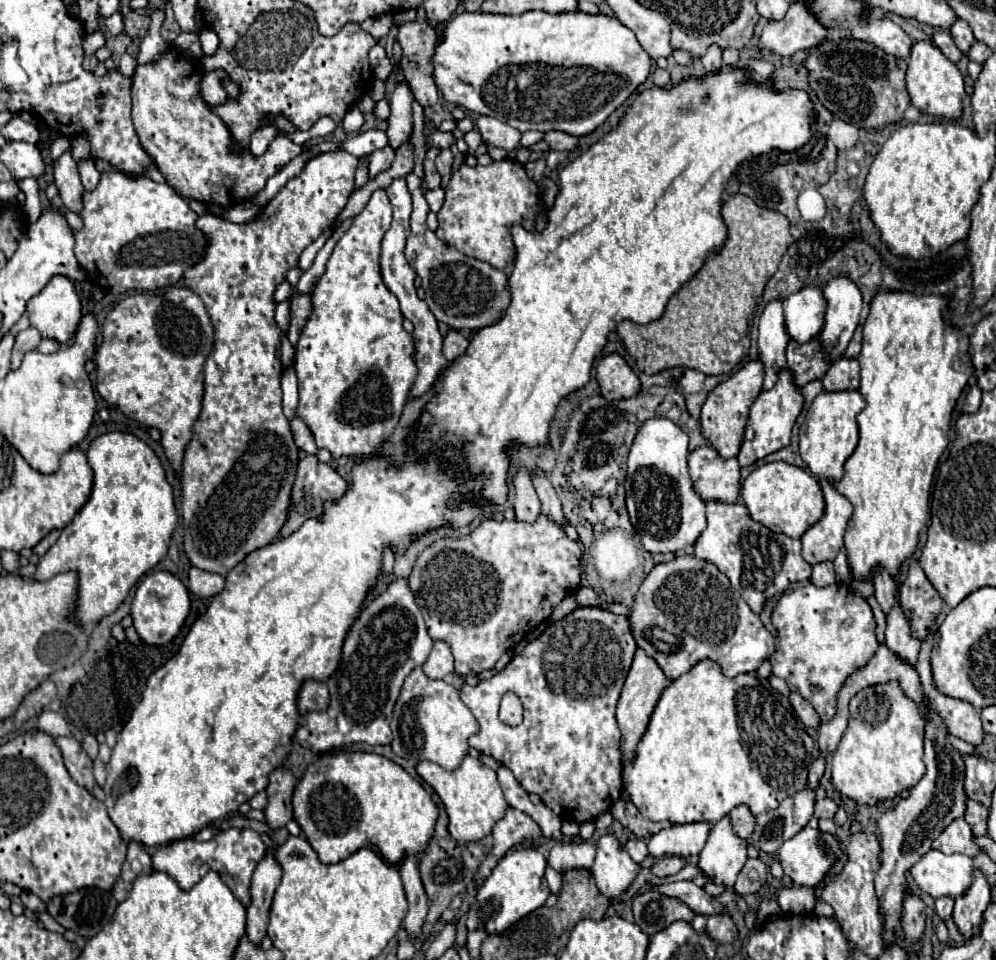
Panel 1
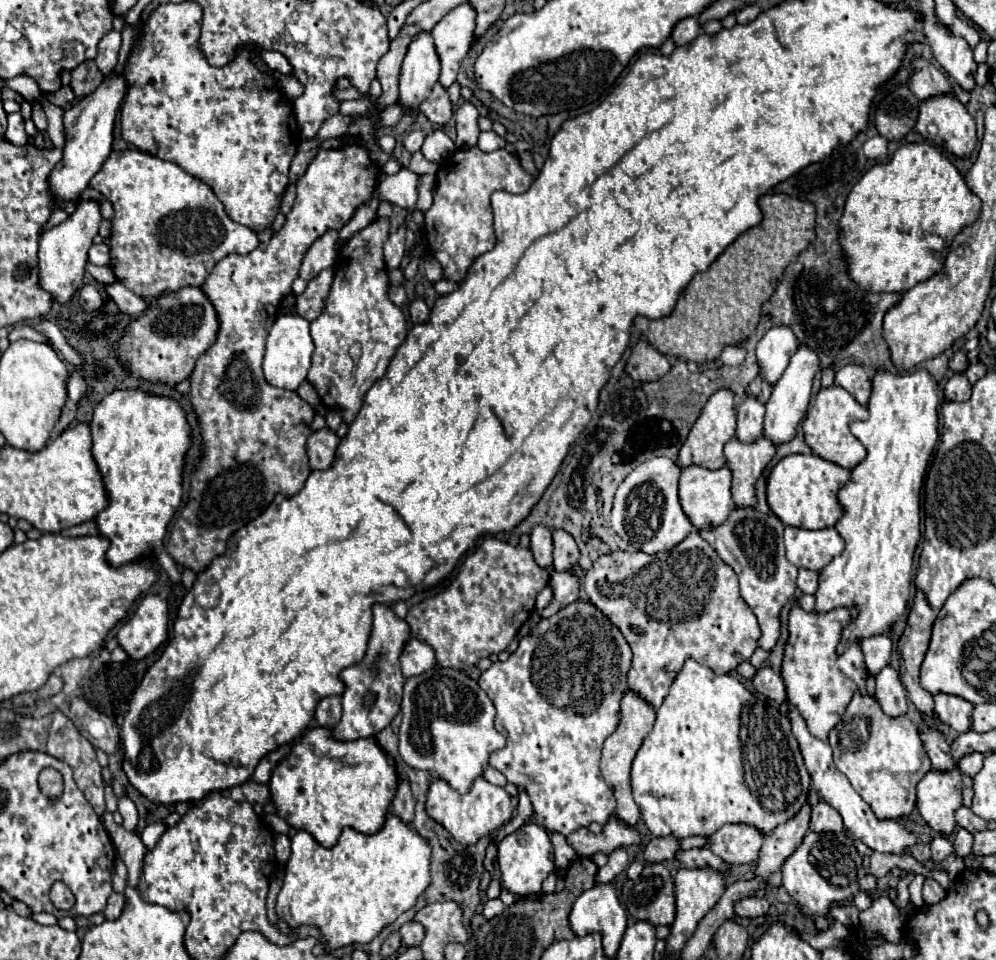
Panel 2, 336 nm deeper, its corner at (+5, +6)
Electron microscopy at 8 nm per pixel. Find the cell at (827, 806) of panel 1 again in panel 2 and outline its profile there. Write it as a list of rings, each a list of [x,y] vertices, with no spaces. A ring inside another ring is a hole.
[[[819,800],[819,804],[813,806],[813,812],[811,812],[811,830],[813,832],[841,832],[843,830],[841,814],[835,808],[831,808],[827,802]]]

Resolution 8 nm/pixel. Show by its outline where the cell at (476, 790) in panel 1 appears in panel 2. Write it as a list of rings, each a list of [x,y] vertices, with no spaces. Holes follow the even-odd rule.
[[[435,778],[427,796],[427,814],[443,824],[459,844],[475,844],[481,836],[489,836],[503,824],[507,824],[511,820],[513,806],[509,794],[501,786],[489,784],[485,778],[477,778],[473,788],[465,796],[453,790],[445,780]]]

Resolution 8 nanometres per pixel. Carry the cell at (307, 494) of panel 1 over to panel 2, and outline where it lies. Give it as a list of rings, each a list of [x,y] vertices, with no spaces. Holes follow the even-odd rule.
[[[331,428],[315,430],[307,440],[307,456],[313,470],[325,470],[335,460],[335,450],[339,444],[339,436]]]

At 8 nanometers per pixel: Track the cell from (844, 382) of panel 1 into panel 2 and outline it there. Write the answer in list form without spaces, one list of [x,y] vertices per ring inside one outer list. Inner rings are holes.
[[[847,364],[835,374],[835,384],[845,388],[861,406],[867,406],[871,396],[871,374],[859,364]]]

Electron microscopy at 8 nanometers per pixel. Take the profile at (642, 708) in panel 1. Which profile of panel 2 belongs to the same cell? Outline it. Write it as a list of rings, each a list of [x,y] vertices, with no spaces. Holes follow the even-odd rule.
[[[629,690],[629,692],[625,692],[625,696],[621,700],[621,724],[617,726],[617,730],[603,744],[601,774],[603,774],[605,782],[607,782],[607,786],[615,794],[615,800],[617,800],[617,818],[623,820],[627,826],[635,826],[637,820],[639,820],[639,806],[635,804],[635,800],[631,796],[631,782],[629,782],[631,762],[633,762],[637,750],[641,748],[645,736],[651,732],[653,722],[655,722],[653,708],[645,700],[641,700],[637,694],[633,694]]]

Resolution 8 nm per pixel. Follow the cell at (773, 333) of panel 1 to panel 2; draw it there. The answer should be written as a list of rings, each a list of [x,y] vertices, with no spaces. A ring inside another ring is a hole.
[[[745,398],[737,406],[737,434],[735,438],[743,444],[753,444],[757,438],[763,436],[763,416],[765,404],[755,398]]]

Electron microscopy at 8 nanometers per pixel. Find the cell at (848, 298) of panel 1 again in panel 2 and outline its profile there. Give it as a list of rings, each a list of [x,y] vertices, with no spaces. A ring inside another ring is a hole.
[[[801,346],[791,356],[791,362],[789,362],[787,370],[783,372],[781,380],[775,384],[775,388],[771,392],[771,398],[765,404],[767,414],[765,414],[765,432],[763,432],[765,438],[769,438],[775,446],[787,444],[795,438],[797,426],[803,420],[803,416],[807,412],[807,406],[809,406],[809,400],[811,400],[811,382],[813,382],[813,376],[815,376],[817,370],[819,370],[817,354],[811,348]]]

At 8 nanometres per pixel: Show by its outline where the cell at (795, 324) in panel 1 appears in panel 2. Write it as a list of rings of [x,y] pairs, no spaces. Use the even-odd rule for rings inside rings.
[[[775,326],[761,338],[757,344],[757,366],[767,384],[777,384],[797,348],[797,338],[787,326]]]

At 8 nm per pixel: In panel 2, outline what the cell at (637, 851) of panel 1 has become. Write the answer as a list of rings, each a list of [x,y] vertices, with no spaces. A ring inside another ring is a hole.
[[[527,822],[513,834],[505,836],[499,844],[497,858],[499,858],[499,866],[501,866],[501,874],[503,874],[501,876],[503,888],[507,888],[519,896],[539,894],[543,880],[555,868],[553,866],[553,846],[551,846],[549,834],[543,826],[537,826],[535,822]]]

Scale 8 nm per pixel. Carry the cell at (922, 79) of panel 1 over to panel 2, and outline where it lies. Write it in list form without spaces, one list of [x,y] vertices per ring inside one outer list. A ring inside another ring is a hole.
[[[941,94],[941,96],[935,96],[935,98],[921,102],[917,132],[923,138],[933,141],[936,146],[945,148],[949,154],[953,154],[957,158],[969,158],[977,146],[975,120],[953,94]]]

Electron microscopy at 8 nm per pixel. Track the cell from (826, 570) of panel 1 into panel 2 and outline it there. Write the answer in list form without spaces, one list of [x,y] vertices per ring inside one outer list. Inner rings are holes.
[[[807,568],[799,570],[799,578],[797,578],[797,586],[803,594],[815,594],[817,590],[817,582],[819,582],[819,574]]]

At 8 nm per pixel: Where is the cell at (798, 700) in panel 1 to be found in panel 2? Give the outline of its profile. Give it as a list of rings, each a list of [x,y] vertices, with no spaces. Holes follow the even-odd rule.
[[[763,666],[757,670],[757,674],[753,676],[753,686],[759,694],[763,694],[765,698],[769,700],[775,700],[775,702],[785,702],[787,700],[787,692],[785,692],[785,684],[783,684],[783,678],[773,672],[773,668],[769,666]]]

